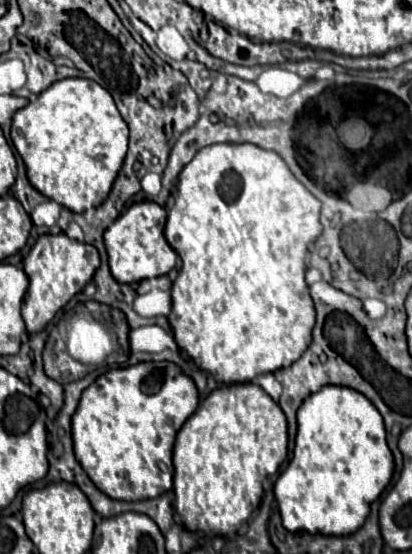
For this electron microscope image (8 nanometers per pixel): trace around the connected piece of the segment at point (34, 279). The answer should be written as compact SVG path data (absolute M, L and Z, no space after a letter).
M65 233L41 235L23 261L23 269L29 277L29 289L25 293L21 309L27 331L29 333L41 331L55 317L55 313L63 305L67 305L69 299L91 281L97 267L99 267L99 251L93 245L69 239Z

